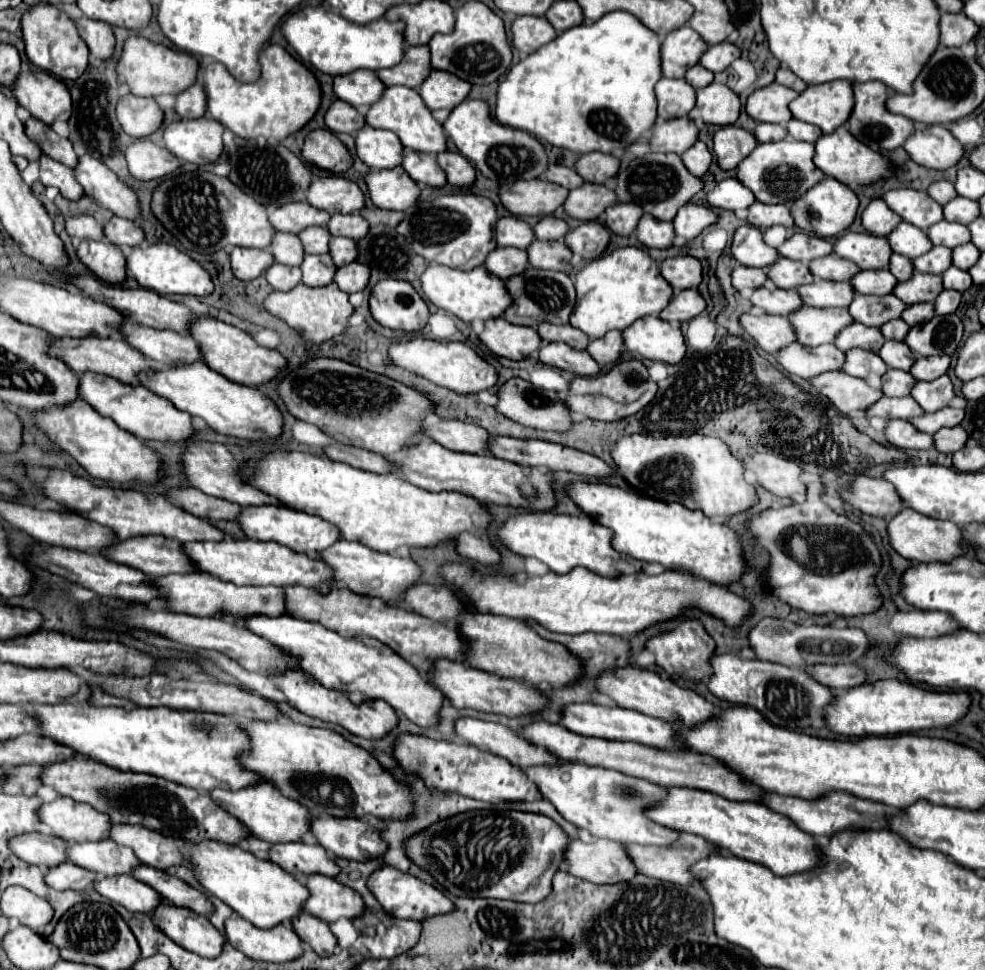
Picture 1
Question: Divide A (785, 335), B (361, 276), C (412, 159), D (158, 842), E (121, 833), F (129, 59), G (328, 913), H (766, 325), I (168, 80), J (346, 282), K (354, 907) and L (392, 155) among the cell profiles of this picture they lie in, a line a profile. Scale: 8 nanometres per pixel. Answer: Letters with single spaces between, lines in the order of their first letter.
A H
B J
C
D E
F I
G K
L

